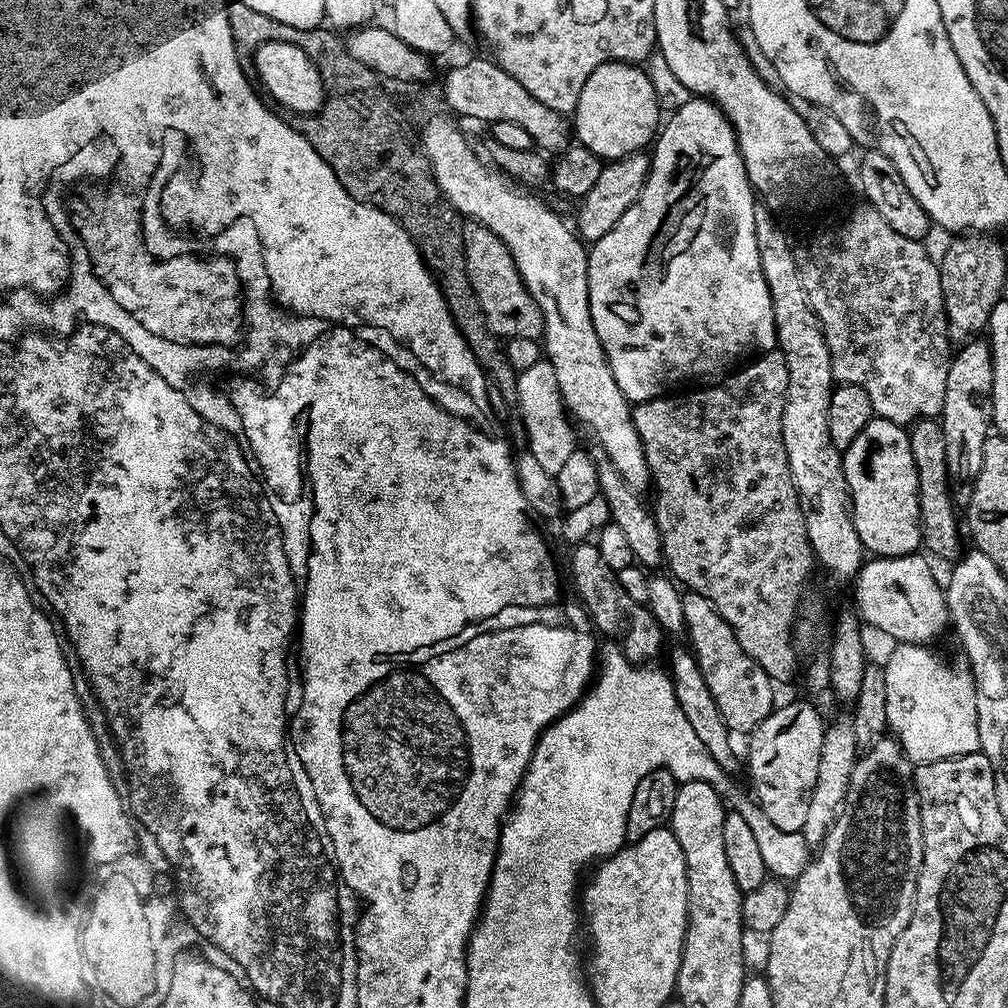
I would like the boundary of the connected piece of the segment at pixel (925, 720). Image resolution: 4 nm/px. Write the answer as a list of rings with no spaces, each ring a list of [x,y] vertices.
[[[897,643],[896,649],[888,656],[888,661],[883,661],[882,667],[885,672],[886,678],[886,718],[888,719],[887,727],[894,733],[895,739],[900,741],[902,750],[908,755],[909,760],[913,765],[919,766],[922,764],[929,764],[930,762],[938,762],[939,760],[945,760],[946,758],[954,758],[959,756],[961,758],[967,758],[971,752],[974,754],[980,752],[980,735],[978,734],[978,710],[976,709],[976,685],[972,683],[972,673],[967,663],[960,662],[951,668],[946,661],[940,656],[935,656],[931,652],[931,647],[922,644],[902,644]]]

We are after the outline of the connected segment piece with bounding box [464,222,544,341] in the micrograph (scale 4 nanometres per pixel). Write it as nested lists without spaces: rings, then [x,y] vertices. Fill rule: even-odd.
[[[468,222],[464,225],[464,240],[466,274],[470,274],[470,286],[474,286],[478,306],[482,306],[482,314],[486,314],[486,326],[505,341],[539,341],[544,335],[544,319],[534,298],[526,290],[518,266],[502,238],[486,226]]]

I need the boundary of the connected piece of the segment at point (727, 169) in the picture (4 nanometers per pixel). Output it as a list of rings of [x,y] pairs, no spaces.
[[[693,98],[686,102],[682,110],[671,113],[663,121],[651,149],[650,159],[652,169],[648,172],[642,194],[634,202],[634,206],[630,206],[630,210],[626,210],[626,214],[618,218],[618,226],[614,226],[614,230],[610,230],[610,234],[606,234],[601,240],[595,241],[588,252],[590,318],[594,322],[594,330],[598,330],[598,342],[602,342],[602,350],[614,374],[614,382],[618,382],[618,390],[622,390],[624,397],[633,405],[663,396],[669,390],[675,389],[672,388],[675,384],[684,384],[687,380],[719,381],[745,358],[771,352],[777,347],[772,299],[766,286],[766,278],[762,274],[762,262],[758,262],[758,241],[754,238],[754,206],[758,200],[746,174],[736,132],[731,122],[725,118],[724,111],[712,101],[703,98]]]

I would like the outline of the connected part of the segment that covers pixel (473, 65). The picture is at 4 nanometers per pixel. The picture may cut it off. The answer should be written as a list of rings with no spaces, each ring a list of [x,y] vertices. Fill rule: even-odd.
[[[474,58],[454,67],[444,78],[446,105],[455,115],[491,124],[494,121],[515,122],[525,127],[533,145],[548,154],[558,154],[570,142],[570,126],[561,113],[543,106],[520,82],[497,66],[490,58]]]

